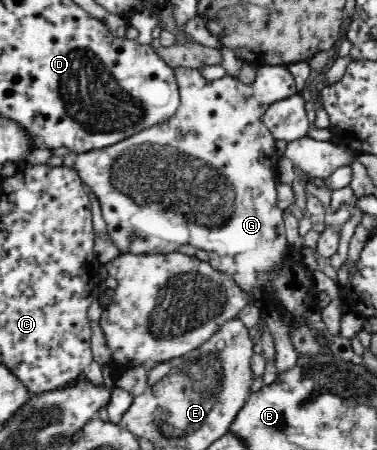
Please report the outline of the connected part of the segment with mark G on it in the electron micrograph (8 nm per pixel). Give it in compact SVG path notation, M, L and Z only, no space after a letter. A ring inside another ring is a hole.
M264 65L263 67L257 67L257 74L255 80L251 84L244 84L236 77L230 77L227 74L221 78L208 82L206 78L202 77L202 74L196 68L186 68L185 66L174 66L174 77L176 77L176 83L178 83L178 90L180 93L180 104L164 122L160 124L154 124L150 128L136 132L112 146L106 148L100 148L96 151L83 152L76 158L75 170L78 172L80 179L82 179L86 185L92 189L92 192L98 197L100 201L102 216L106 223L106 229L108 235L112 237L113 243L118 248L121 248L124 252L130 252L135 255L157 255L162 253L174 252L178 247L183 244L190 244L196 249L205 250L209 257L209 263L218 269L220 272L230 275L235 283L244 290L249 296L256 307L259 309L259 318L262 326L268 327L270 334L272 335L272 341L274 341L275 348L275 363L279 372L286 370L286 368L292 368L292 364L296 361L298 354L327 354L327 350L330 346L325 342L323 337L316 333L314 330L310 330L304 325L302 316L306 310L312 310L312 308L322 307L322 300L319 298L318 290L312 281L312 272L308 269L304 269L304 266L300 264L300 258L294 258L290 253L286 253L290 250L288 242L286 241L286 230L284 227L284 220L282 212L277 205L277 188L278 180L277 176L277 153L276 153L276 139L268 133L266 125L263 121L264 113L268 110L268 107L274 102L284 100L289 96L298 94L297 84L292 76L292 73L288 71L288 68L284 65ZM275 268L275 275L271 281L264 281L268 270ZM284 307L288 310L288 314L295 316L297 323L295 329L291 329L290 325L286 323L282 317L280 317L277 308Z

